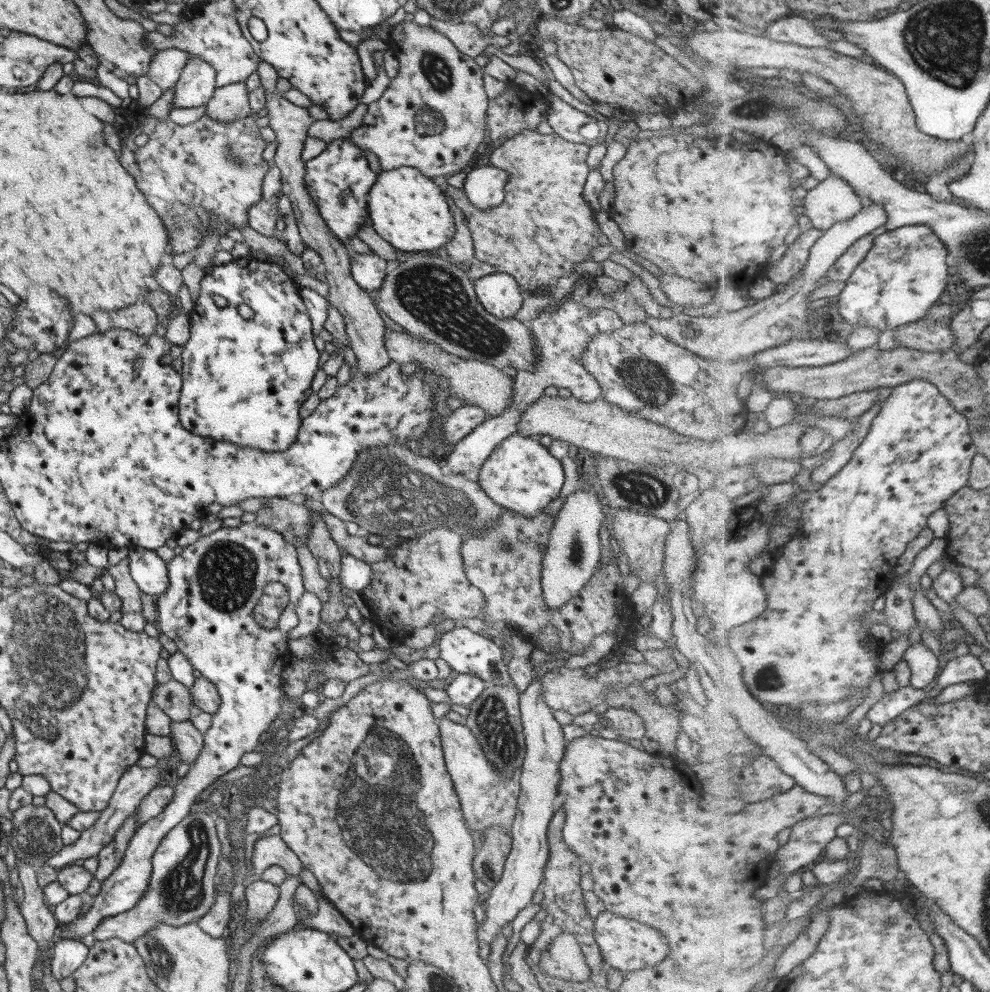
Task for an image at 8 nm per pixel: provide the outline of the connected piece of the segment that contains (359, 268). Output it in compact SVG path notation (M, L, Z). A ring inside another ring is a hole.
M373 252L368 254L352 253L350 259L351 278L368 294L379 290L385 274L386 260Z

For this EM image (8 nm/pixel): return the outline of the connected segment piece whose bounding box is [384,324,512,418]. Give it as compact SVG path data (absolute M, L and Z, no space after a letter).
M391 324L388 327L390 328L384 331L384 347L390 361L396 362L399 366L405 362L414 362L417 366L417 372L432 380L435 376L438 380L438 376L442 376L447 388L453 392L451 396L463 400L465 405L477 405L485 411L488 418L497 416L510 403L512 380L503 374L503 370L497 370L485 362L447 354L438 345L426 342L419 336L409 334Z

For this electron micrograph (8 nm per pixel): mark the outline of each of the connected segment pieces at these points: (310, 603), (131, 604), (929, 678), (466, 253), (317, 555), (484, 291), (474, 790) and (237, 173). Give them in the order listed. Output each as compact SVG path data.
M304 591L295 605L296 617L298 618L297 626L288 632L286 637L288 639L303 638L318 630L318 624L321 621L321 607L321 601L316 595Z
M129 558L121 559L107 568L114 580L114 593L120 598L121 612L141 612L141 591L129 574Z
M921 641L909 647L904 655L904 661L912 672L911 685L915 690L925 690L939 676L941 660L929 648L923 646Z
M441 182L440 191L443 192L443 198L445 198L455 227L451 241L443 246L445 248L445 254L457 265L461 263L469 265L471 261L474 261L474 251L465 217L463 217L463 213L453 205L451 199L445 195L445 188L442 187Z
M310 512L312 529L308 536L307 548L317 563L319 574L324 579L336 578L340 569L340 551L330 539L330 531L318 512Z
M490 273L472 281L479 304L495 318L512 318L523 296L515 279L505 273Z
M445 716L437 721L437 724L444 765L457 796L462 817L467 820L468 833L475 838L475 844L482 840L482 830L488 826L500 826L509 836L512 818L516 811L515 803L519 797L517 777L507 778L500 775L494 766L486 761L487 757L483 754L479 743L464 725L450 722Z
M142 109L129 135L120 141L119 162L133 176L145 202L163 221L171 254L183 254L197 248L205 236L204 228L207 225L217 229L220 237L225 236L225 226L239 226L246 222L247 208L261 200L263 176L271 168L271 163L263 161L261 157L267 144L261 139L259 127L255 125L255 119L261 114L250 111L245 118L229 122L215 121L203 114L197 121L179 126L168 117L166 121L159 121Z

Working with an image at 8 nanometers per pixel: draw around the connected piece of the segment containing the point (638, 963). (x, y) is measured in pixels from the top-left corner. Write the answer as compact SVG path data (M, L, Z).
M605 910L593 919L594 942L598 946L606 967L627 973L631 970L645 968L645 966L659 964L668 955L669 948L666 938L650 926Z

